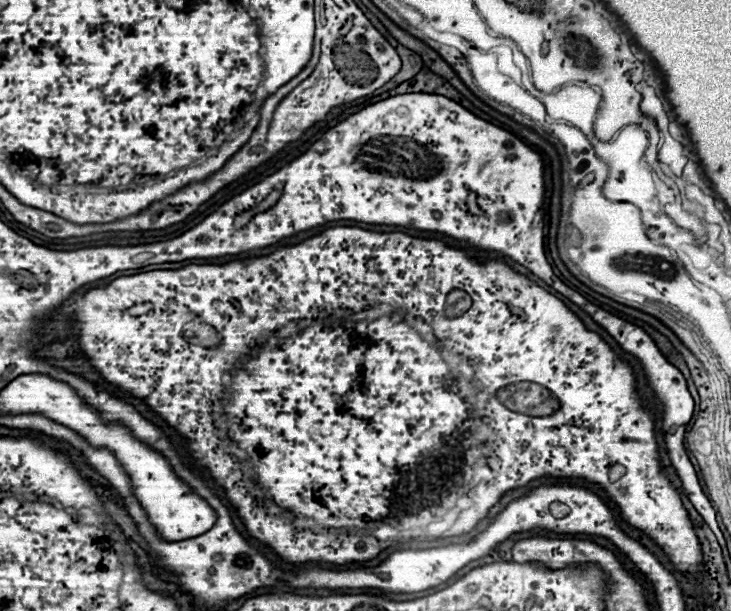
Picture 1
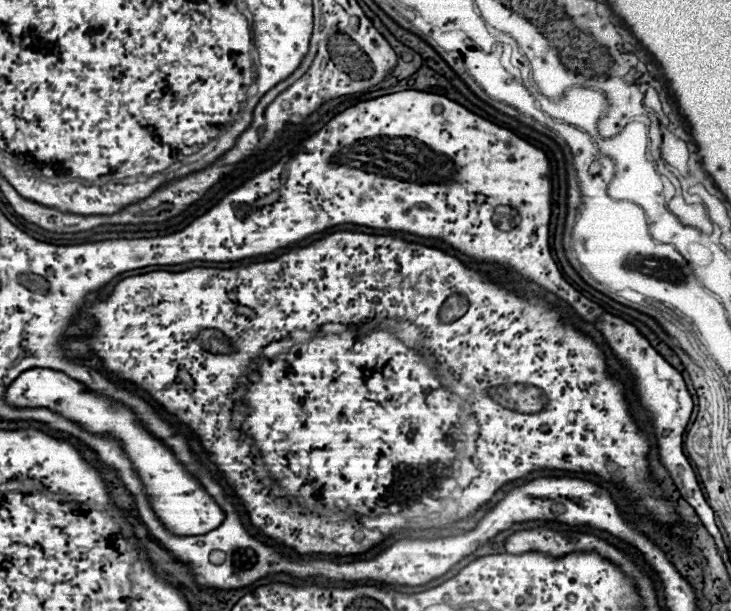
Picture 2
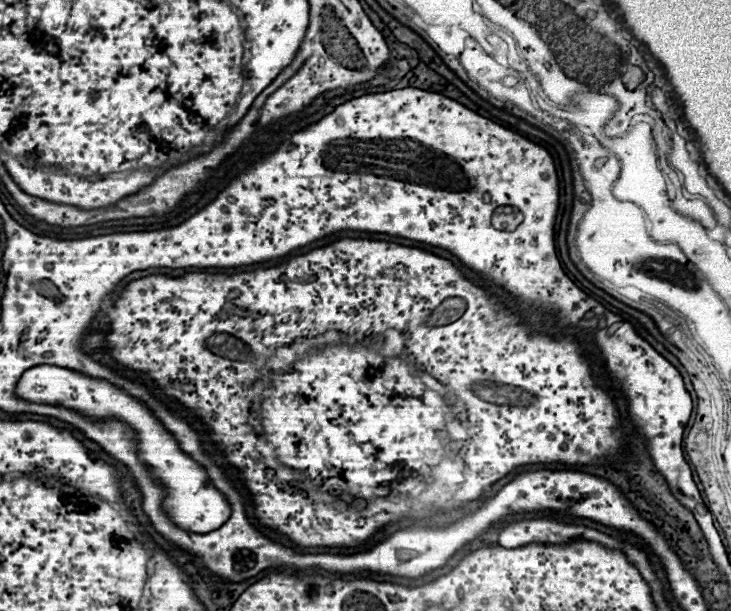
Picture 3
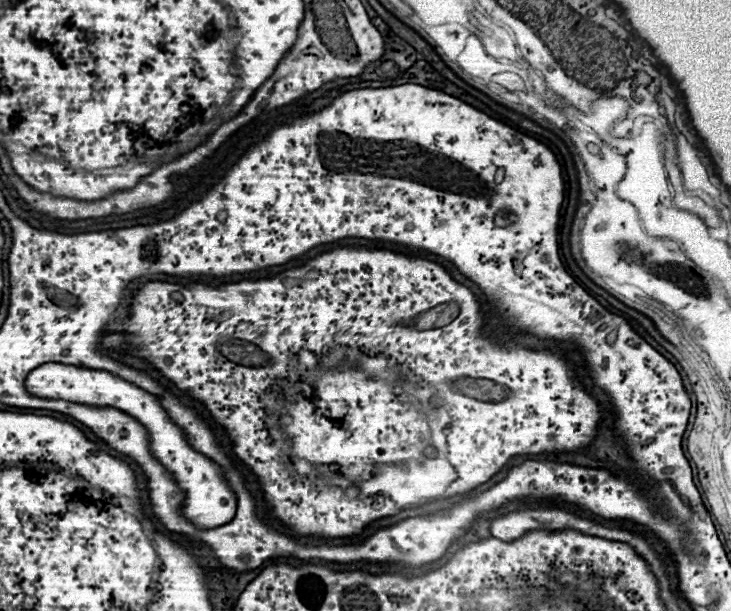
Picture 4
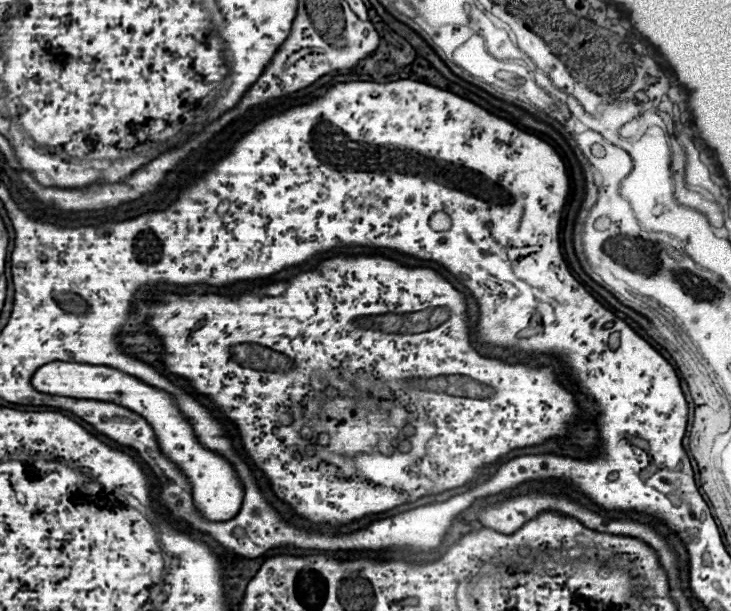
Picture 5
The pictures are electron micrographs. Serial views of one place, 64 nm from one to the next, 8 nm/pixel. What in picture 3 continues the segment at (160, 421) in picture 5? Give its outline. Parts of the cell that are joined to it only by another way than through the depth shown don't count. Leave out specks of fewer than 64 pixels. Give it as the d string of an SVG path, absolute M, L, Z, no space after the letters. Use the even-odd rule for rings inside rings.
M36 366L22 374L18 388L18 396L28 402L42 402L42 404L62 404L66 408L78 410L92 418L118 418L124 420L132 430L136 430L140 458L152 468L154 478L166 488L168 496L164 500L164 510L174 524L184 530L192 532L210 532L220 528L224 520L232 514L228 498L210 482L208 472L204 466L196 464L182 448L176 444L172 432L168 432L160 420L156 420L154 412L122 388L108 384L108 380L84 376L76 370L60 368L60 366Z

